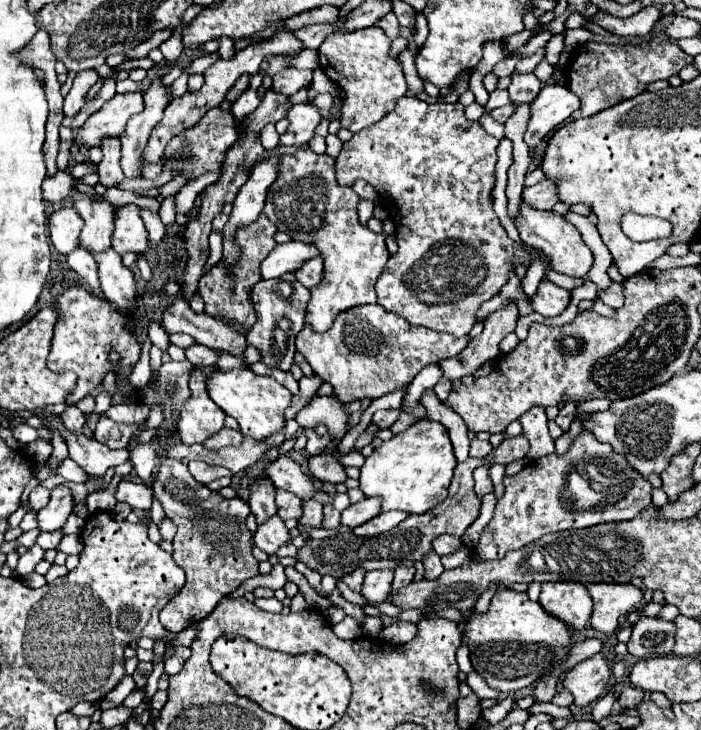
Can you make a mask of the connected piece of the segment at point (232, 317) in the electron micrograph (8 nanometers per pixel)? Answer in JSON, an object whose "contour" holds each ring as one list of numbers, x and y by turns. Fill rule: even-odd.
{"contour":[[260,213,260,217,254,223,246,227,238,227,236,229,236,245,240,249,238,261,234,261,234,265,226,265,226,259,220,259,208,273,202,275,198,283,198,295,204,301,204,311,210,313,212,317,218,317,220,321,226,321,226,325,232,327,234,331,236,327,248,329,256,321,256,313,250,305,250,289,262,279,260,263,276,247,274,233,276,227,270,223,270,219,264,213]]}

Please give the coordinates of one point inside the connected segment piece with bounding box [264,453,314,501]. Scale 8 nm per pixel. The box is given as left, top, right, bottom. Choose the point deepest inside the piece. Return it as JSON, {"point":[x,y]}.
{"point":[284,473]}

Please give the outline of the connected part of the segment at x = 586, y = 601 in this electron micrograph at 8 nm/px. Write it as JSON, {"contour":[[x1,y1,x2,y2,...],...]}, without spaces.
{"contour":[[578,581,542,583,540,605,548,613,554,613,558,619,572,625,574,631,584,629,592,613,592,597,586,585]]}

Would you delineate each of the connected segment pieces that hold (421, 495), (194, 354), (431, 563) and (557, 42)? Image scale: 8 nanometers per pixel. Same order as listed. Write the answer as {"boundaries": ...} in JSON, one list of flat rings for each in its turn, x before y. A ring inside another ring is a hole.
{"boundaries":[[[420,419,410,425,404,433,380,443,360,469,360,491,366,497,380,497,384,511,406,511,426,513,440,505,448,495,456,457,446,429,440,423]],[[194,343,192,347,186,349,186,357,192,365,216,365,216,361,220,357,220,351,204,347,200,343]],[[430,553,430,555,424,559,424,569,426,569,426,573,424,573,426,579,438,579,438,577,442,575,442,571,444,571,444,567,442,567,442,563,440,563,440,555]],[[556,35,556,37,552,37,552,39,548,41,548,45,546,45,546,57,548,57,548,61,550,61,552,65,558,63,558,53,560,53,562,47,564,47,564,45,562,45,562,37,560,37,560,35]]]}

